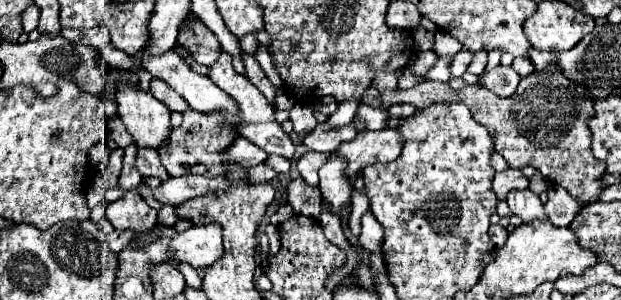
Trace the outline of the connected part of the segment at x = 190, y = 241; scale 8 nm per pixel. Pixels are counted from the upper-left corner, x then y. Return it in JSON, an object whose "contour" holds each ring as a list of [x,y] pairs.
{"contour":[[[209,223],[209,225],[189,227],[187,231],[177,233],[177,239],[169,243],[169,251],[173,251],[171,263],[175,267],[179,263],[189,263],[193,269],[209,267],[223,253],[221,225]]]}

